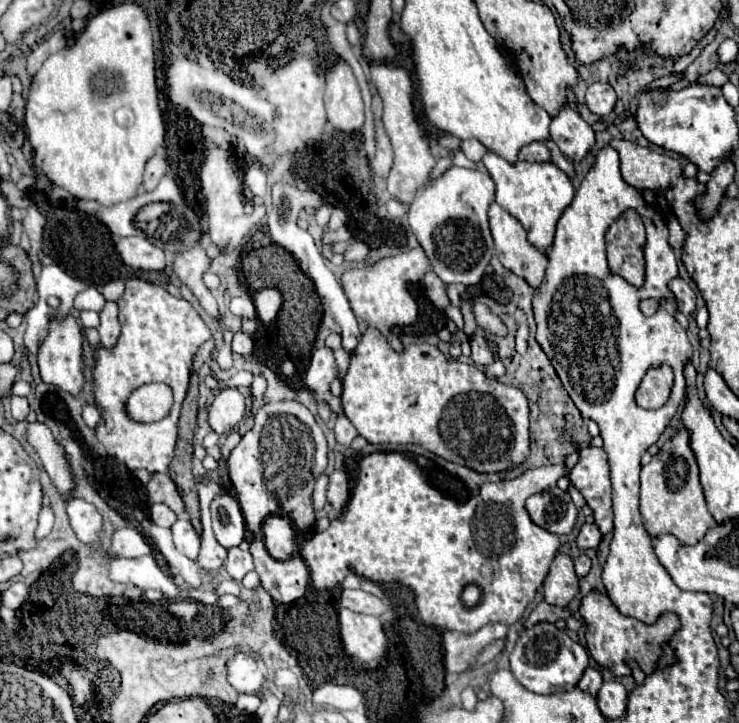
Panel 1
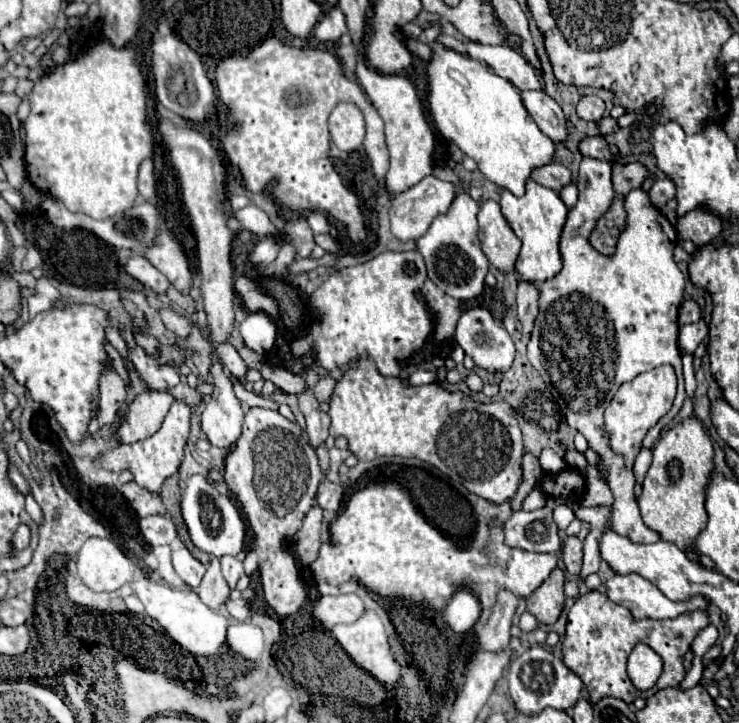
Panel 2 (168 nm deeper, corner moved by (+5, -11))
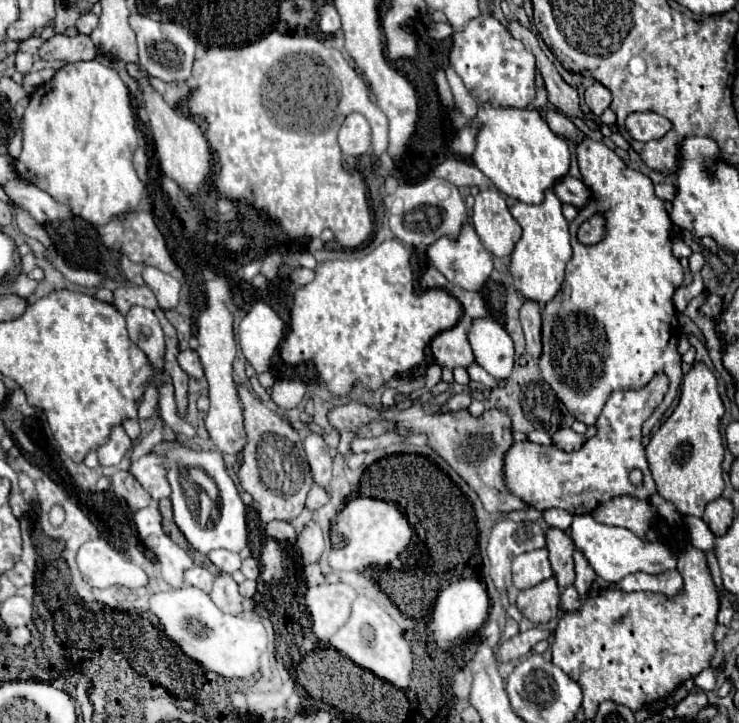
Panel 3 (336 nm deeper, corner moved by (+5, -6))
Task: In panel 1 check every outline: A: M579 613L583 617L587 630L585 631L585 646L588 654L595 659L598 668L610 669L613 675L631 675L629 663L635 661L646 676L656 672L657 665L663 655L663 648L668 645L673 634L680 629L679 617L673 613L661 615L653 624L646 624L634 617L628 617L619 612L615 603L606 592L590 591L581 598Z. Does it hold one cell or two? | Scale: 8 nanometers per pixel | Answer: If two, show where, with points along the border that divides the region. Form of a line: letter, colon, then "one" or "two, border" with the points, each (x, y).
A: one

